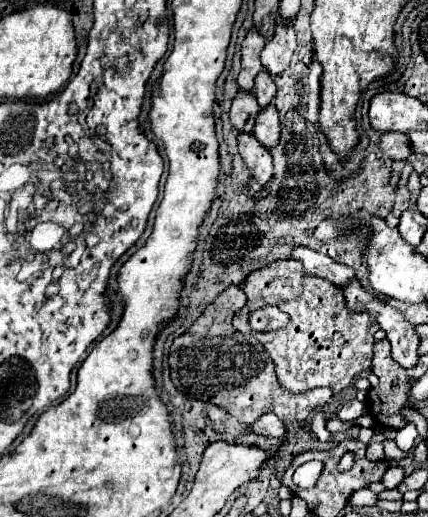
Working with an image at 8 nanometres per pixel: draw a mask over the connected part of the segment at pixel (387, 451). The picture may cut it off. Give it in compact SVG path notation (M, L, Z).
M384 440L384 454L386 459L391 459L396 462L406 458L407 452L400 450L394 441Z

